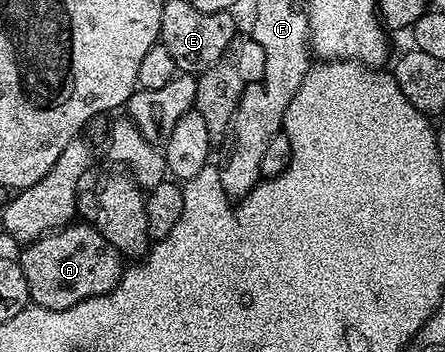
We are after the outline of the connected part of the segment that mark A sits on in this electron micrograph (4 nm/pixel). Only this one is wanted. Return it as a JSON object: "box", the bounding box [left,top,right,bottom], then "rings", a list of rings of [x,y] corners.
{"box":[19,224,125,310],"rings":[[[68,224],[22,247],[19,267],[25,272],[31,302],[50,310],[68,310],[93,296],[108,294],[121,280],[125,259],[94,225]]]}

